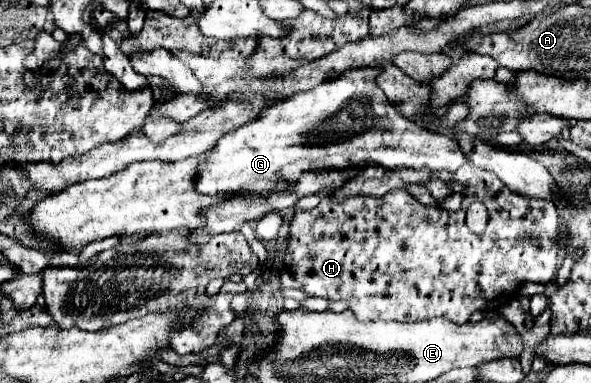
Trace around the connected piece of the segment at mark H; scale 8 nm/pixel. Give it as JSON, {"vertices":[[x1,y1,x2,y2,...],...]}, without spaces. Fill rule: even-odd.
{"vertices":[[464,164,454,178,466,186,462,196,468,204,480,200,488,208,490,220,484,234,474,234,466,228,464,208,452,212,438,206,424,206,406,190,392,190,380,198,358,196,346,202,324,198,310,210,310,250,286,250,286,270,302,284,308,296,344,302,360,322,446,318,454,324,464,324,474,312,498,310,508,304,526,282,548,284,558,270,558,242,564,232,556,206,544,200,522,198,508,188,494,192,484,180,470,178,468,168,470,166]]}

